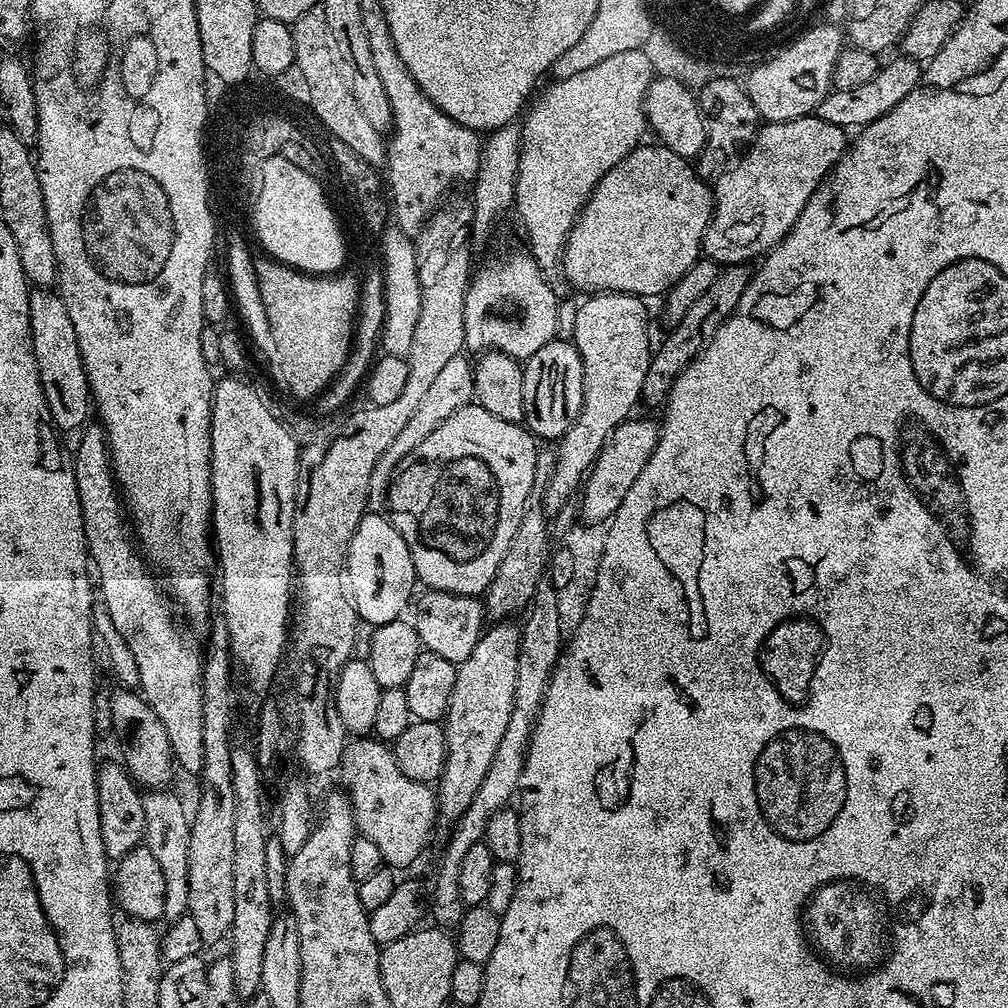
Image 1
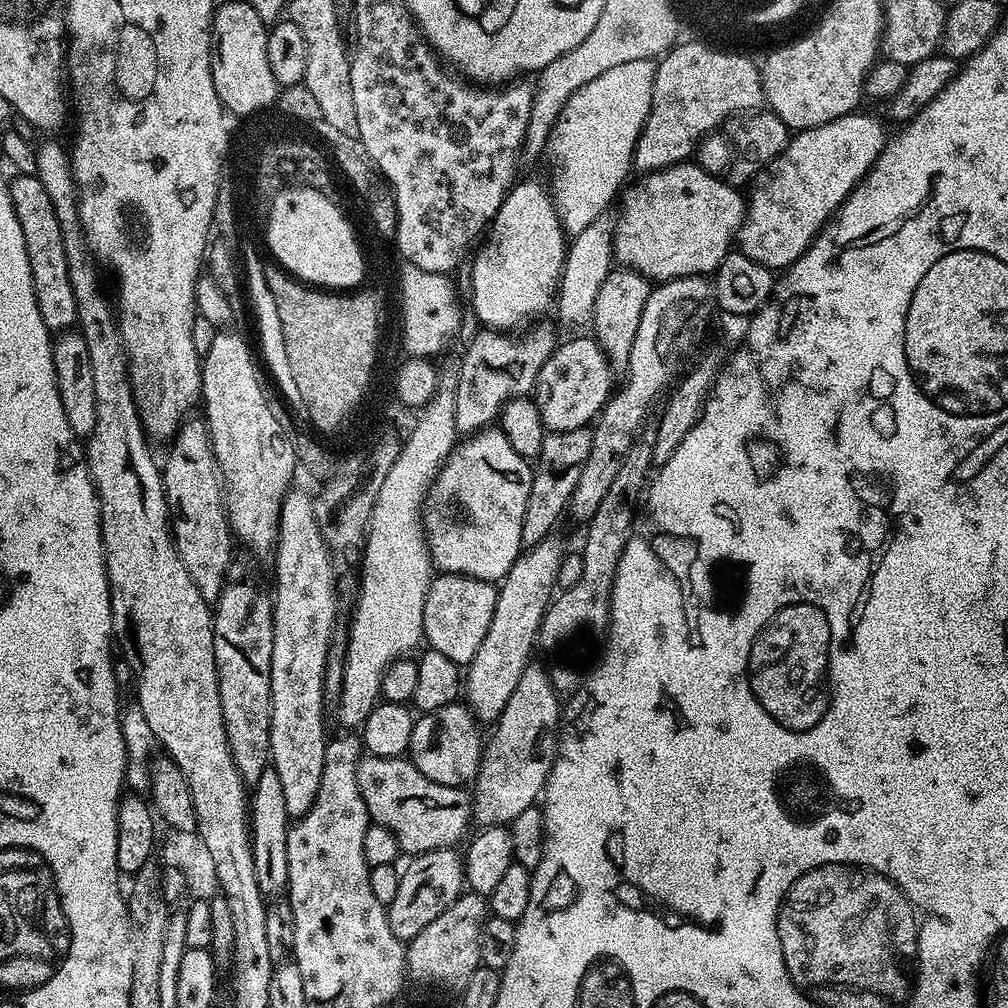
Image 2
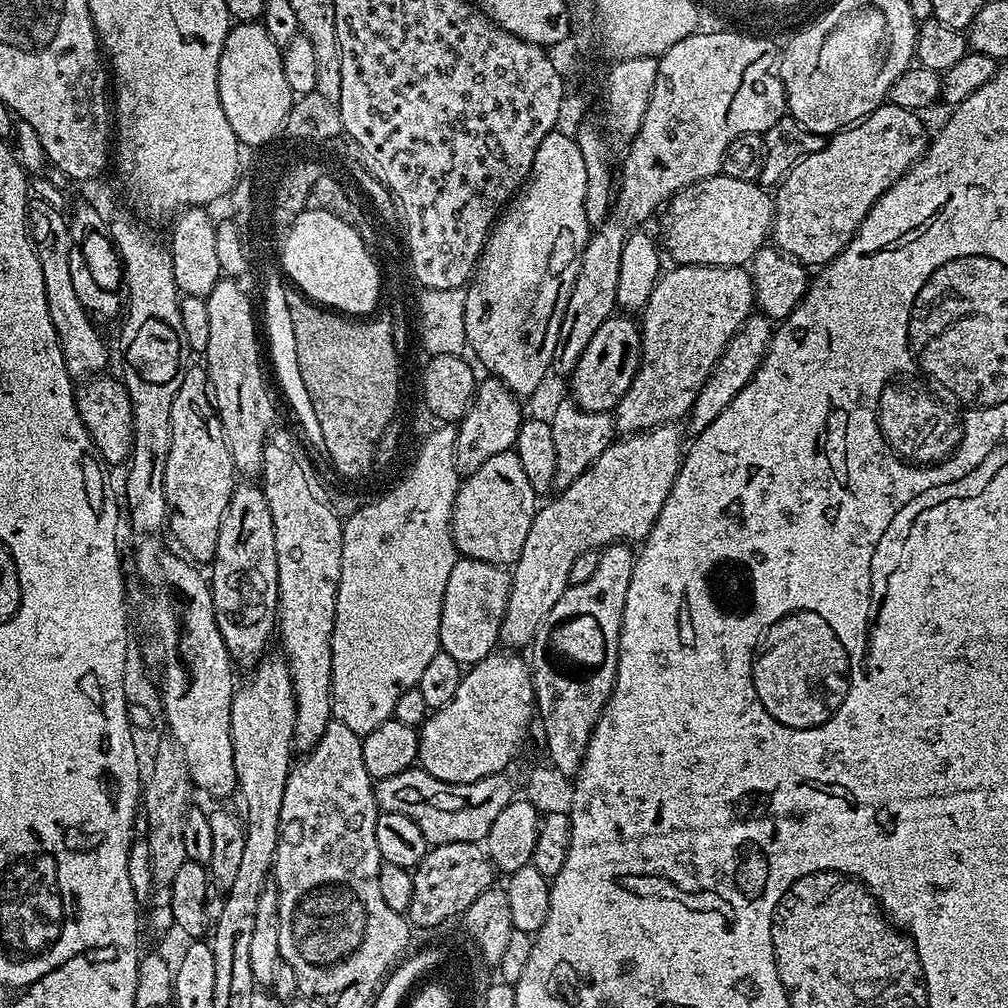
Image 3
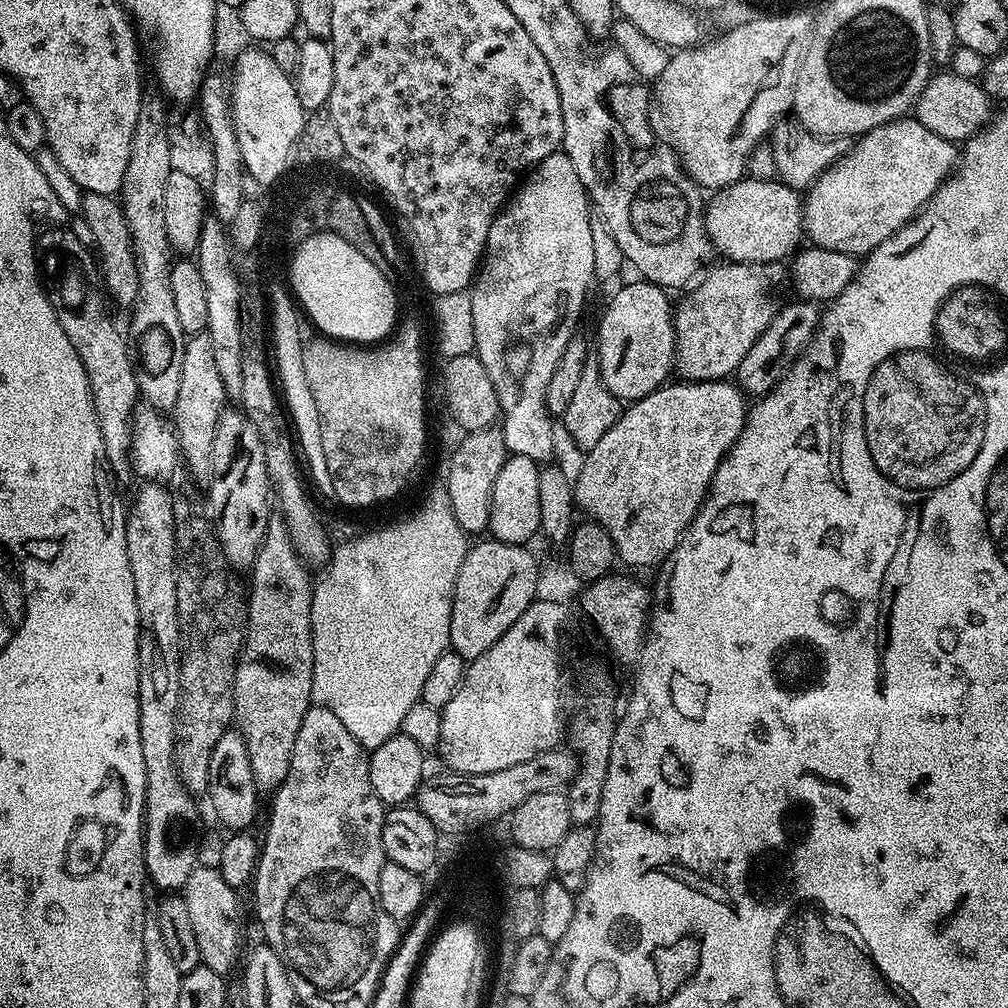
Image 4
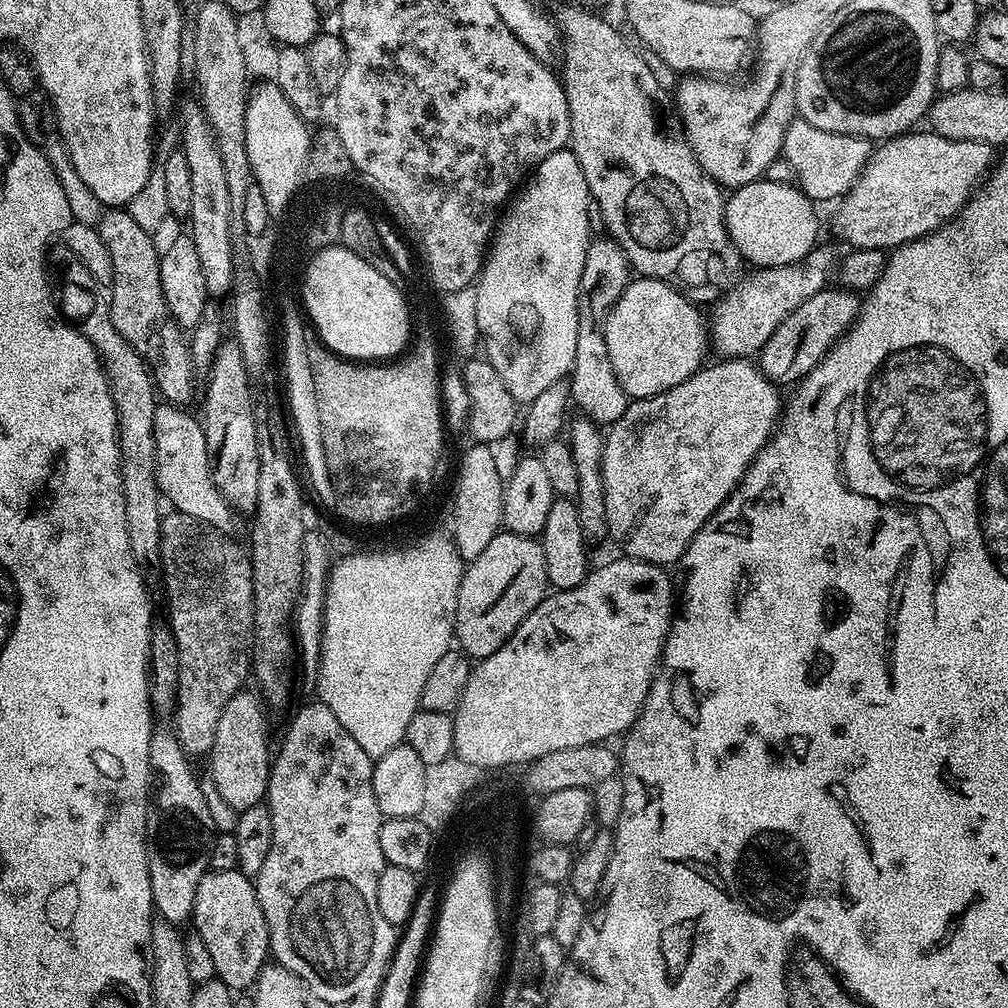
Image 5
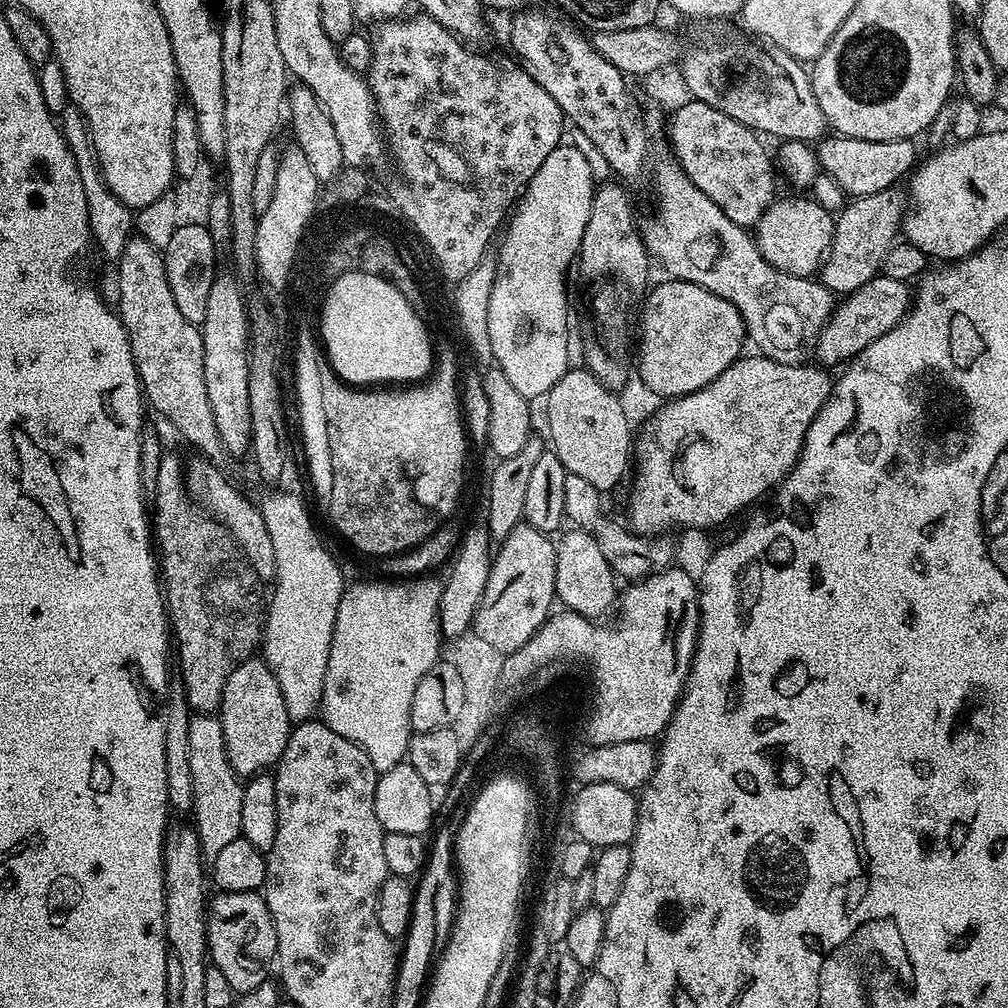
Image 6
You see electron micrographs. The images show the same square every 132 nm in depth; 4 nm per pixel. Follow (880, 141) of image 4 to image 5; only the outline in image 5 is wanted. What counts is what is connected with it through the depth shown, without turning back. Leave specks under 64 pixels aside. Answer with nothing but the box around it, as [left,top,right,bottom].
[836,130,994,250]

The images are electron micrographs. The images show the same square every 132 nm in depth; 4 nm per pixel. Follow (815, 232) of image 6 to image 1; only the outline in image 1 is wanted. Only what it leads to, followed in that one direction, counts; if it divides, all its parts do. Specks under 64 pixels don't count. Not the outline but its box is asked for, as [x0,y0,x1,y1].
[562,142,714,298]

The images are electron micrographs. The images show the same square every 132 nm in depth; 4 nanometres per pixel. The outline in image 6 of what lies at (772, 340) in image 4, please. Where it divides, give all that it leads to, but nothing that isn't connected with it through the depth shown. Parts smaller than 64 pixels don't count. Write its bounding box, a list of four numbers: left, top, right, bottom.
[814,274,913,366]

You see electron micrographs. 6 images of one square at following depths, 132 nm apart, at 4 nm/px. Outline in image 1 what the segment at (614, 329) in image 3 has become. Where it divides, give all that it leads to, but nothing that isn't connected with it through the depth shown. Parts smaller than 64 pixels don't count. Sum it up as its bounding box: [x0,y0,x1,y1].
[522,339,584,441]

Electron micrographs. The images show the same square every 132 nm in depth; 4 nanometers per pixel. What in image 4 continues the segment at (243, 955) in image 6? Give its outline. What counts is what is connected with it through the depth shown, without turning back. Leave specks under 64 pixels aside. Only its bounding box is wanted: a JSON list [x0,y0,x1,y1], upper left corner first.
[182,867,237,974]

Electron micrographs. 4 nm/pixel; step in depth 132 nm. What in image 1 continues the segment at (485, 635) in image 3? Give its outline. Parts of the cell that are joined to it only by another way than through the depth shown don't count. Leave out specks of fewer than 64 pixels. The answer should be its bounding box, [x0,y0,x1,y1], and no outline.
[414,590,486,666]

